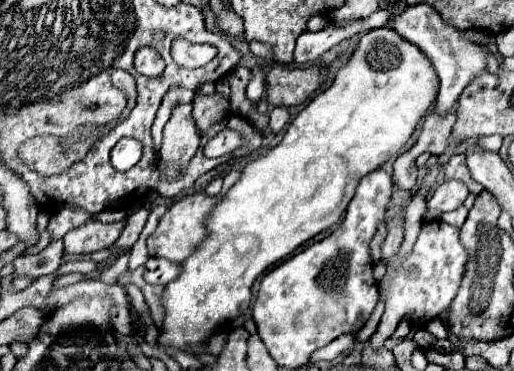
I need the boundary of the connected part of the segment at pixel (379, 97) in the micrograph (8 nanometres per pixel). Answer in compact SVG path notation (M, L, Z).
M392 28L366 32L350 62L336 74L332 86L312 98L288 126L278 146L246 164L222 204L214 206L214 214L206 220L206 242L180 264L180 276L166 284L162 292L164 318L156 340L158 346L162 350L178 348L182 352L206 354L208 338L248 310L254 280L276 262L286 260L306 240L340 222L360 178L400 152L414 132L416 122L436 102L436 94L438 76L418 46L404 40Z

